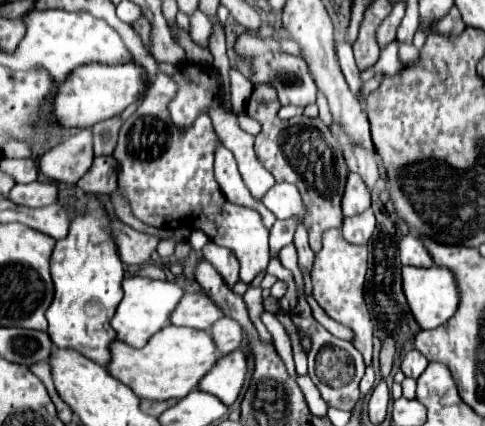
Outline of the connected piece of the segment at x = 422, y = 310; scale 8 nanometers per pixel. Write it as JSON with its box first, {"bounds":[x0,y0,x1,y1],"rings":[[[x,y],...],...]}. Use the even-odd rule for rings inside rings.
{"bounds":[402,266,460,330],"rings":[[[404,266],[402,268],[402,286],[406,300],[410,304],[410,310],[420,324],[420,328],[430,330],[436,326],[442,326],[452,314],[456,314],[460,306],[460,290],[456,288],[456,276],[448,268],[430,266],[430,268],[416,268],[416,266]]]}

